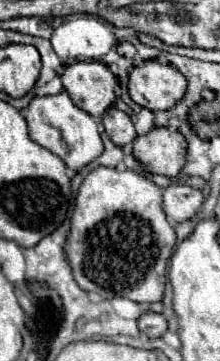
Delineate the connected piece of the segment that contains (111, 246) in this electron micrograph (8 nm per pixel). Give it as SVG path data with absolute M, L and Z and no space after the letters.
M97 167L83 179L75 197L69 239L65 241L65 255L69 259L73 277L81 289L95 291L103 299L127 297L135 303L161 301L167 281L167 263L177 241L175 231L167 223L167 217L161 207L161 191L163 189L159 185L131 169L119 171Z

